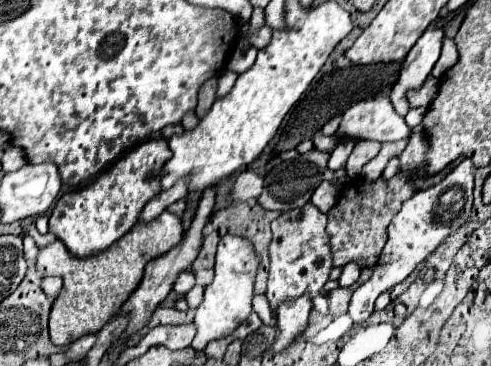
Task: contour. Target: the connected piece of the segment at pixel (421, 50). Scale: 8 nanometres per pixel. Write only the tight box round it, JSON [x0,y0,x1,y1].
[390,28,444,116]

